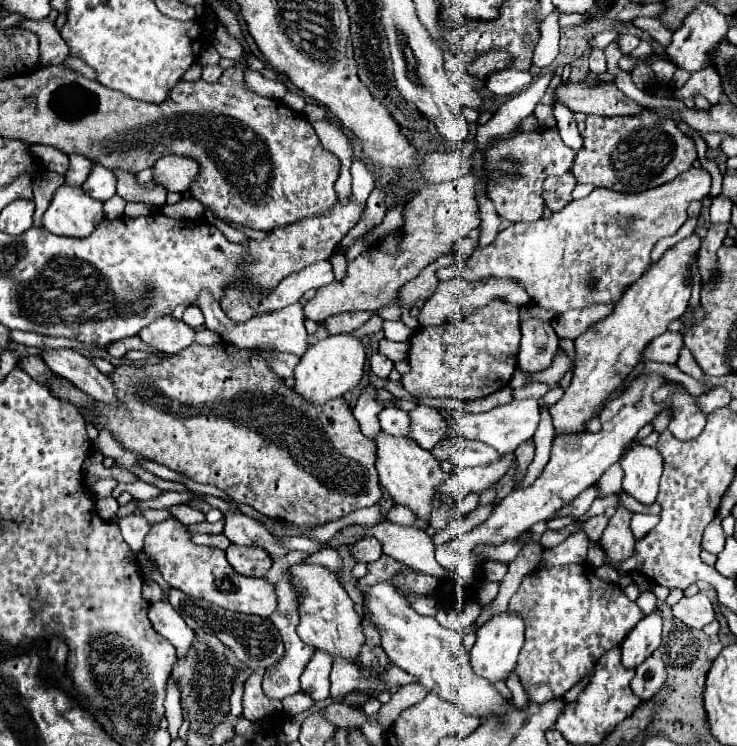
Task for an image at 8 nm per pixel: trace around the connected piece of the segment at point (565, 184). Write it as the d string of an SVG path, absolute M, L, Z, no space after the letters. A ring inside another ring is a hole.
M566 174L566 176L550 176L546 178L544 182L544 200L546 200L546 206L552 210L552 212L558 212L564 208L564 204L568 204L572 200L572 190L576 186L576 180L572 174Z

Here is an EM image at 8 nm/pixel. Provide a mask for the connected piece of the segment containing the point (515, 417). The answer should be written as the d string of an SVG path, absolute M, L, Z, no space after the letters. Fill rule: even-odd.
M528 398L528 400L512 400L510 404L496 406L484 414L466 414L458 422L454 422L452 428L464 440L480 440L484 444L490 444L492 448L496 448L502 454L512 454L520 442L534 436L538 424L540 424L538 400Z

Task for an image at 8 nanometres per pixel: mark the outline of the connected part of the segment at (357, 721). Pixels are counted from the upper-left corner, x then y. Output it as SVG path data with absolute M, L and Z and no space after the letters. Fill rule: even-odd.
M332 702L324 708L322 716L332 722L334 726L338 728L344 728L344 726L362 726L366 722L366 716L362 712L362 708L356 708L356 706L348 706L348 704L342 704L342 702Z

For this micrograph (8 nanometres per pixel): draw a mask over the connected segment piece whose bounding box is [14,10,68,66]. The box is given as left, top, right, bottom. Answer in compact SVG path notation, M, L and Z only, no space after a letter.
M52 10L49 16L43 20L31 20L24 18L20 20L14 28L26 28L34 32L40 38L40 66L52 66L52 64L62 64L64 58L68 56L66 42L60 36L60 30L56 28L56 19L59 13Z

